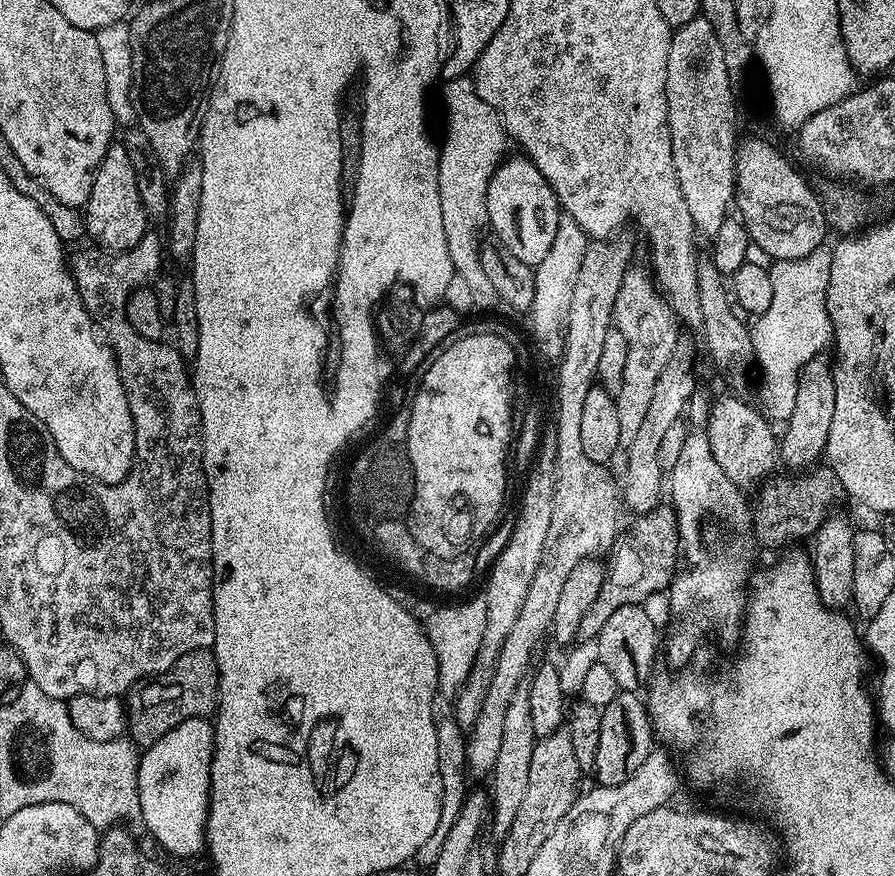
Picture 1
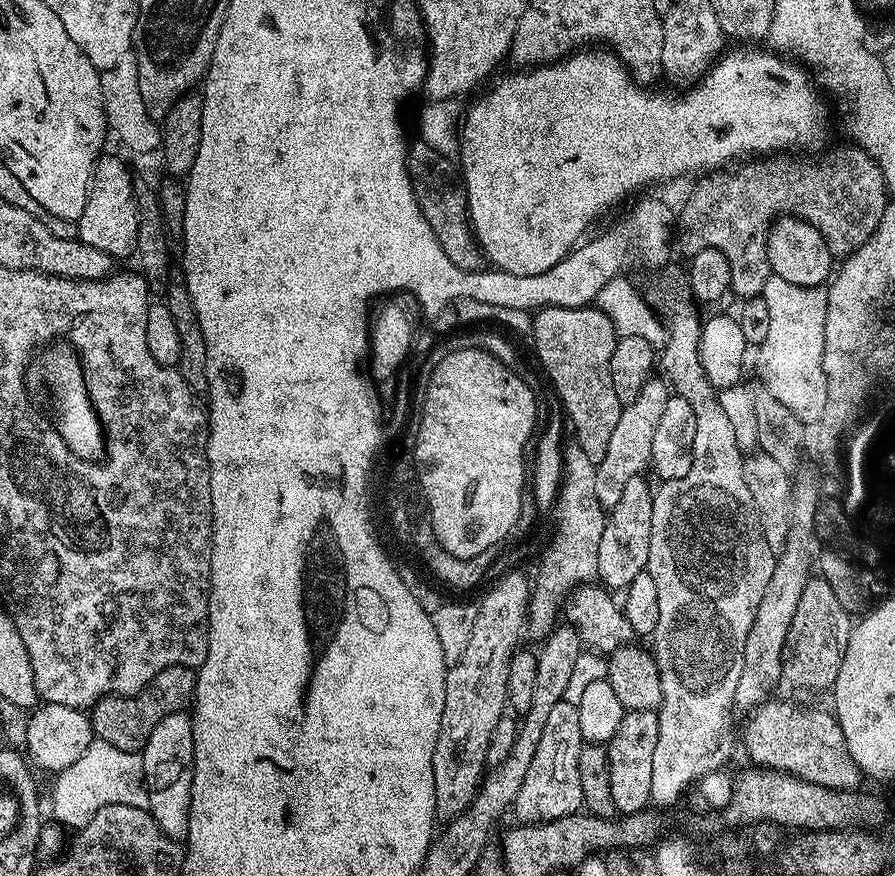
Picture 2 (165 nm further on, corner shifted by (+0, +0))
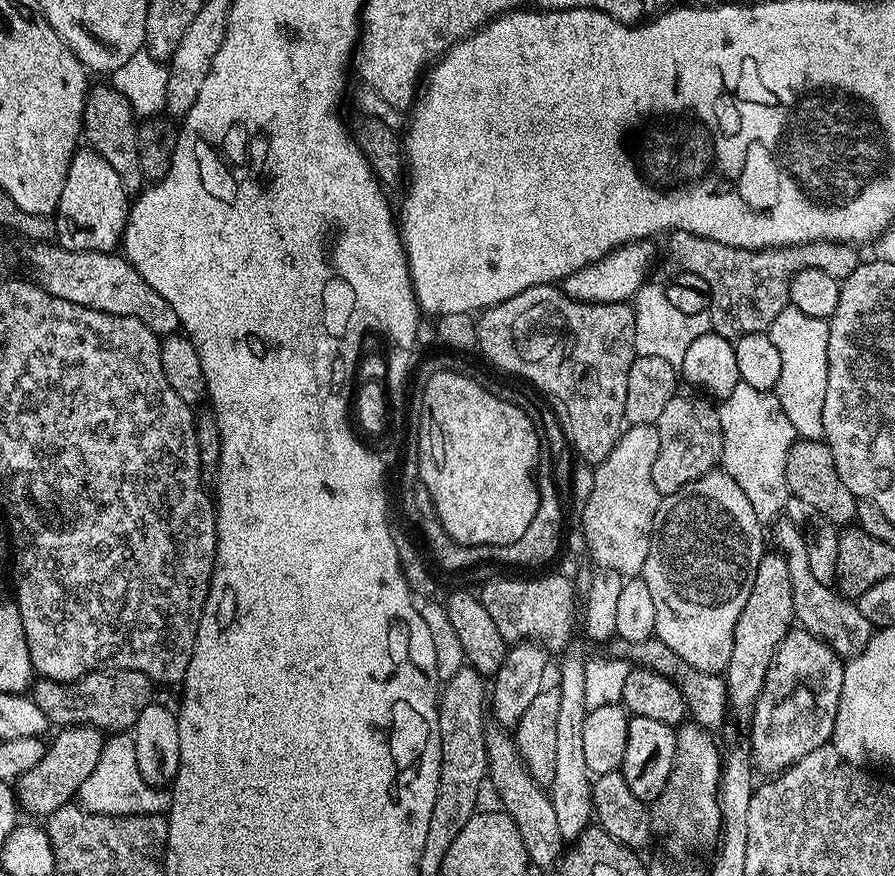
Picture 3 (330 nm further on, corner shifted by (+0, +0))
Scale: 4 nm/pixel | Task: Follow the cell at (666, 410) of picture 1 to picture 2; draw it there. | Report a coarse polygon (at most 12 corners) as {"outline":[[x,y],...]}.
{"outline":[[637,478],[606,516],[598,580],[627,590],[650,558],[653,489]]}

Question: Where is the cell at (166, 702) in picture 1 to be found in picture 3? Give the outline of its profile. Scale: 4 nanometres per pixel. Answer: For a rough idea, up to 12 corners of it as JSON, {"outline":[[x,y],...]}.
{"outline":[[141,672],[37,679],[30,698],[56,726],[135,729],[153,703]]}

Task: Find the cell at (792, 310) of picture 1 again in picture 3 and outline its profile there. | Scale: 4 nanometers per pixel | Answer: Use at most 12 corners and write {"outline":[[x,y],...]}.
{"outline":[[789,306],[770,335],[774,395],[799,439],[823,441],[828,320]]}

